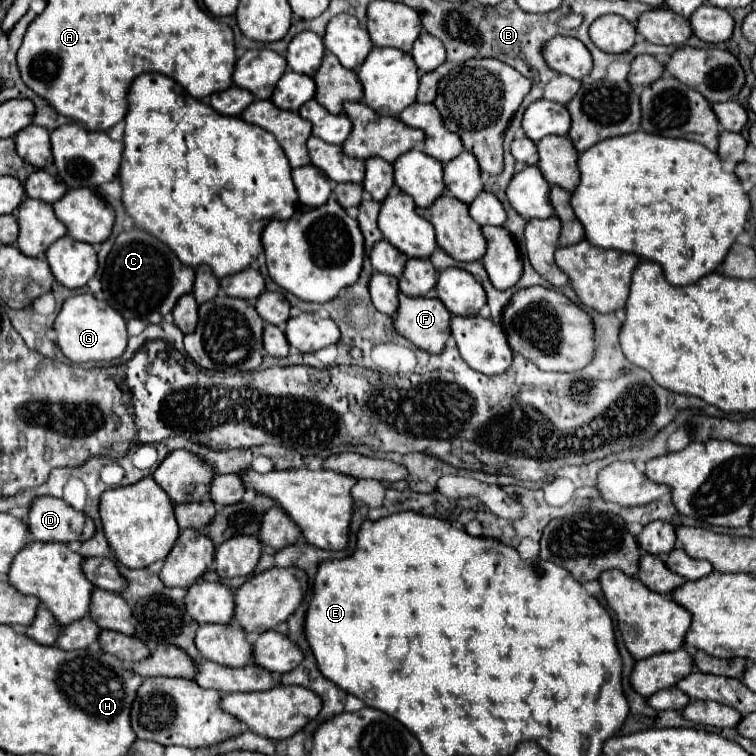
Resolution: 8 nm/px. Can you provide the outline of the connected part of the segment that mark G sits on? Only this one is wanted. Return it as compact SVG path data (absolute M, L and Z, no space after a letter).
M92 293L74 295L66 299L54 321L54 329L58 333L56 345L74 363L112 361L120 357L128 345L128 329L126 329L124 317L108 303L98 301Z

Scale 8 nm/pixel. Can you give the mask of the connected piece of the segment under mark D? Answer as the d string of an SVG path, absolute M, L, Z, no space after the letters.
M42 495L32 501L26 525L36 541L72 543L94 535L94 521L88 515L74 511L68 503L50 495Z

